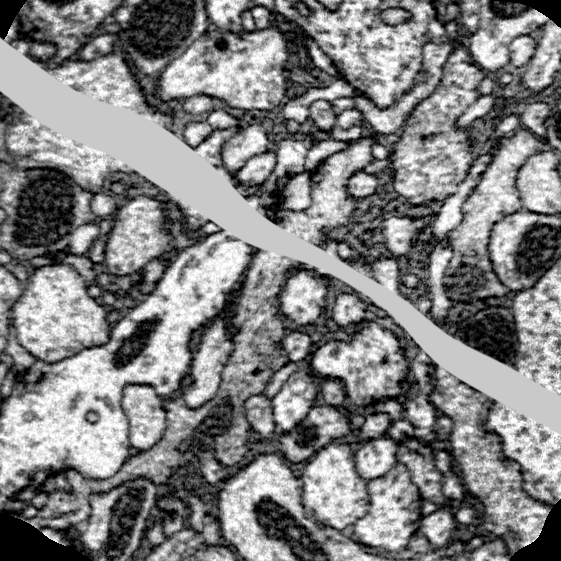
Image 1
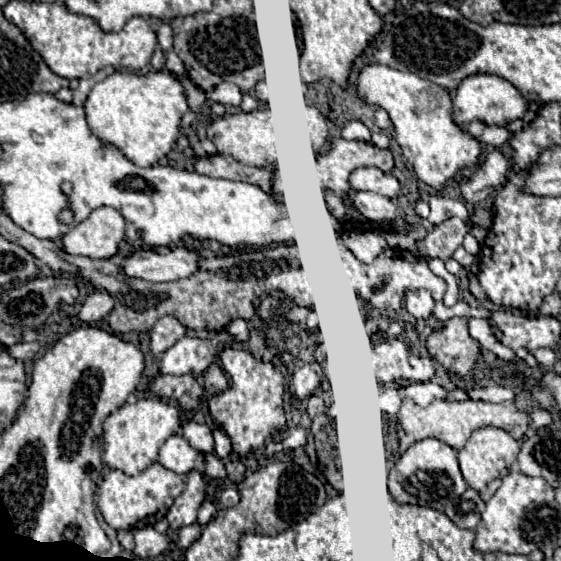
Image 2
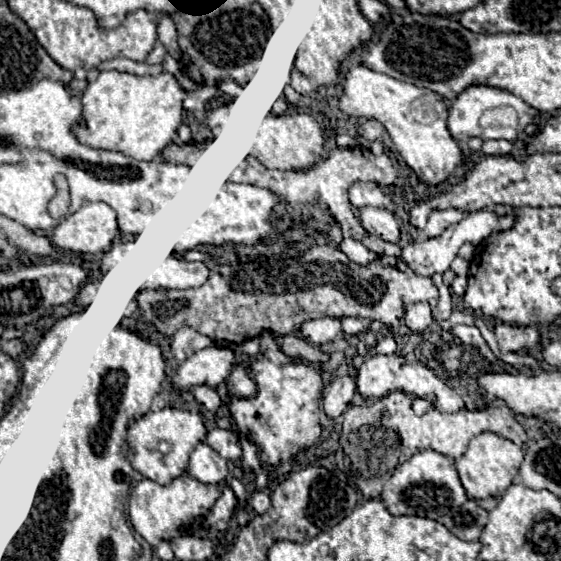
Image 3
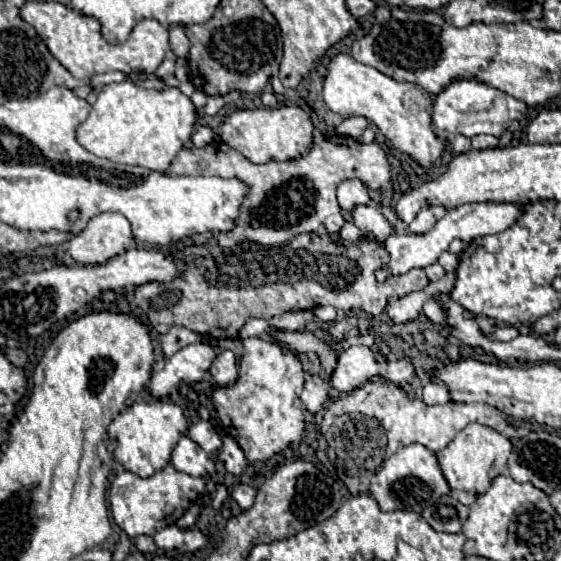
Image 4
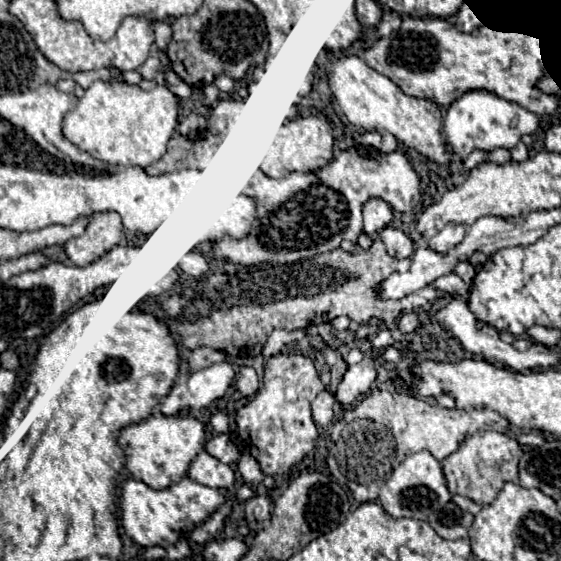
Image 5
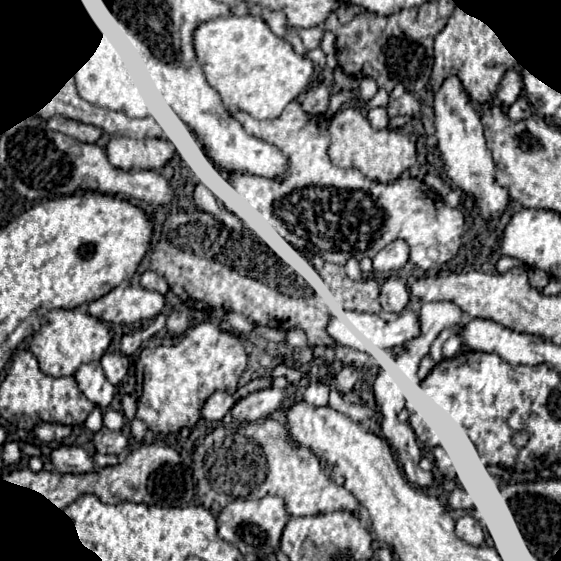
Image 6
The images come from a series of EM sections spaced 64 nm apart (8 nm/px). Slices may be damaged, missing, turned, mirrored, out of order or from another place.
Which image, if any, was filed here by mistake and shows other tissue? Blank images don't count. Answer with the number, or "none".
none

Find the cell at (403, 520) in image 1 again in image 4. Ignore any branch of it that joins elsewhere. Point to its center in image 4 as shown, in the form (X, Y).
(141, 506)

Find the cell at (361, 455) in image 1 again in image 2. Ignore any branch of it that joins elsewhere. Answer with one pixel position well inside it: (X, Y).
(176, 455)

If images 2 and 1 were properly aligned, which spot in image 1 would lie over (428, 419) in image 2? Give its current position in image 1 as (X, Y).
(478, 222)

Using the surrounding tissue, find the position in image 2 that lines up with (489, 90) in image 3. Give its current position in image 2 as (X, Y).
(487, 80)

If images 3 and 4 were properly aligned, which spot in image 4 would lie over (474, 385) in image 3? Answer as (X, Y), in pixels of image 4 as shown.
(463, 379)

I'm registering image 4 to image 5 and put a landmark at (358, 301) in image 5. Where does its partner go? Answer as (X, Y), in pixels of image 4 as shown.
(342, 291)

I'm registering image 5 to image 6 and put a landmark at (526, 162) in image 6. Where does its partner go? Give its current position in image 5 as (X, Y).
(419, 66)

